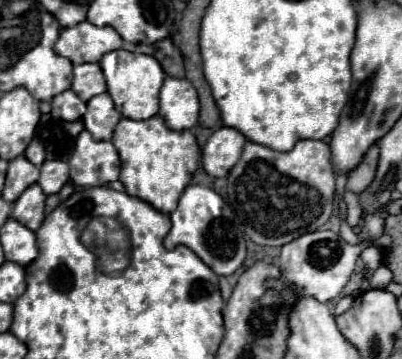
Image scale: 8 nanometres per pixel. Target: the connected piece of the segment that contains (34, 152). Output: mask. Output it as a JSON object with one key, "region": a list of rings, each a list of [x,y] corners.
{"region":[[[37,138],[27,146],[25,158],[31,160],[35,166],[41,166],[41,164],[43,164],[43,160],[45,160],[45,148],[41,146],[41,142],[39,142]]]}

